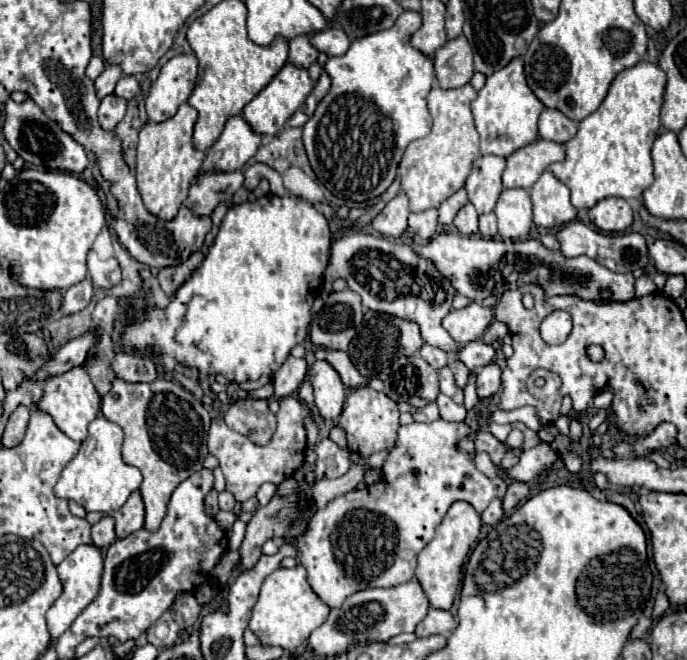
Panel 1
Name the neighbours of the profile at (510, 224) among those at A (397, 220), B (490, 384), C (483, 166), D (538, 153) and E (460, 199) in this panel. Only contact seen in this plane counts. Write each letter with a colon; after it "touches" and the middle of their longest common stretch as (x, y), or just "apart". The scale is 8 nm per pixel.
A: apart
B: apart
C: touches (497, 199)
D: touches (517, 187)
E: apart

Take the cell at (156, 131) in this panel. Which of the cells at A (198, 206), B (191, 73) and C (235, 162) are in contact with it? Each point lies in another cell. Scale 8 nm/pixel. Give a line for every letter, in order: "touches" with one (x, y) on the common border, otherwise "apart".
A: touches (189, 189)
B: touches (170, 116)
C: touches (202, 162)

